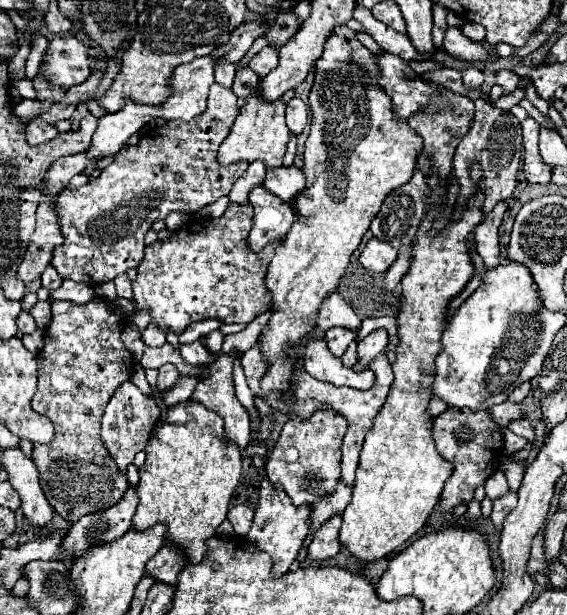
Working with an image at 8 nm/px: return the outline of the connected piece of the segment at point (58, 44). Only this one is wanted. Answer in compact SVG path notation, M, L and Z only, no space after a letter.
M56 35L46 49L44 75L52 85L72 87L84 83L92 73L92 59L86 45L70 35Z

